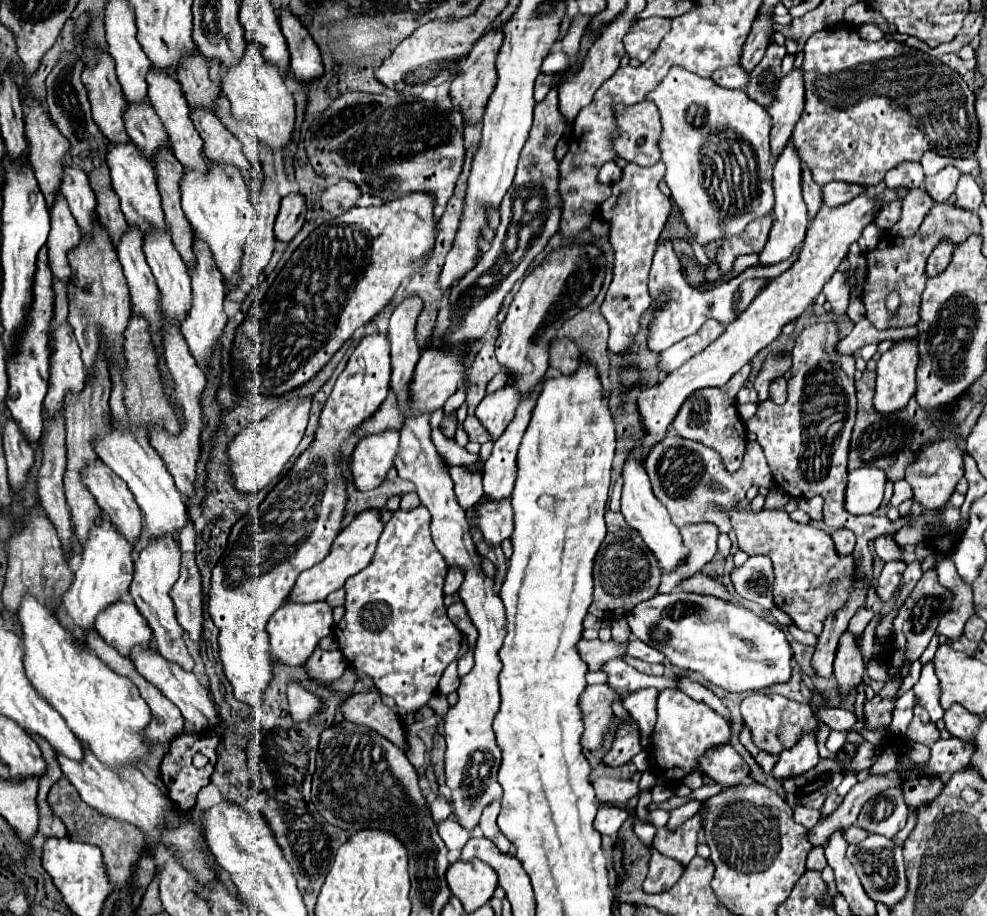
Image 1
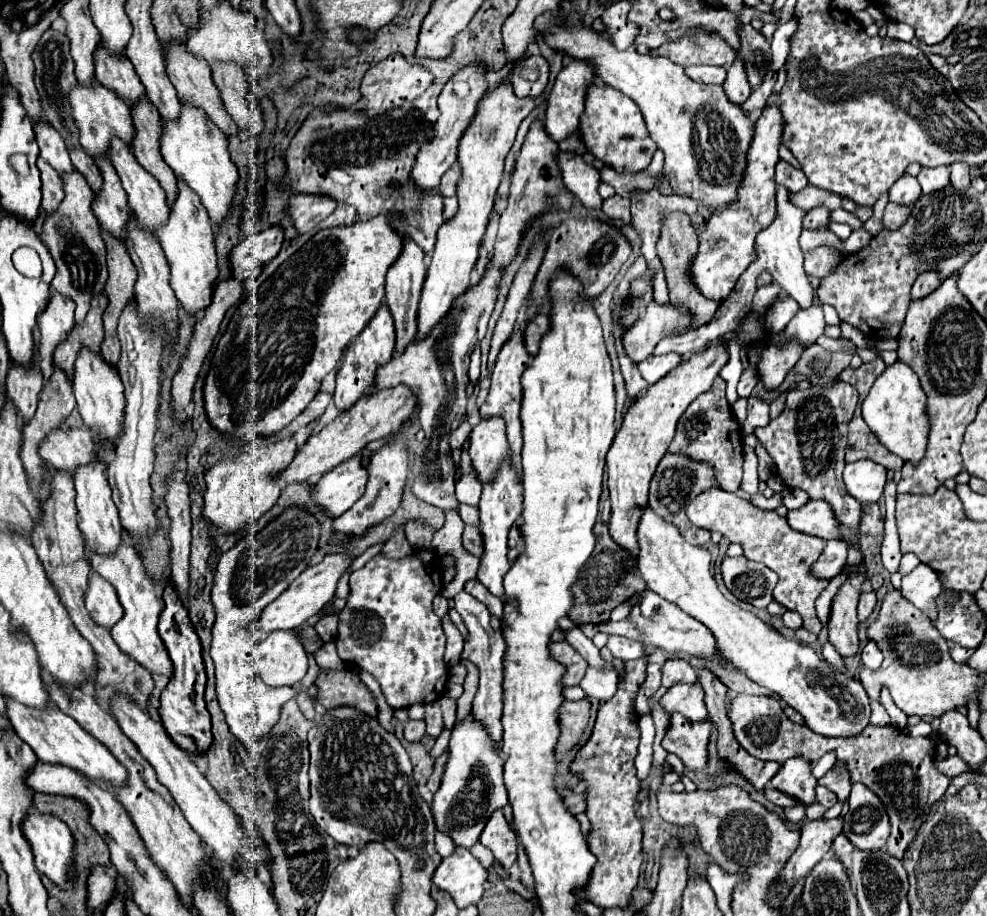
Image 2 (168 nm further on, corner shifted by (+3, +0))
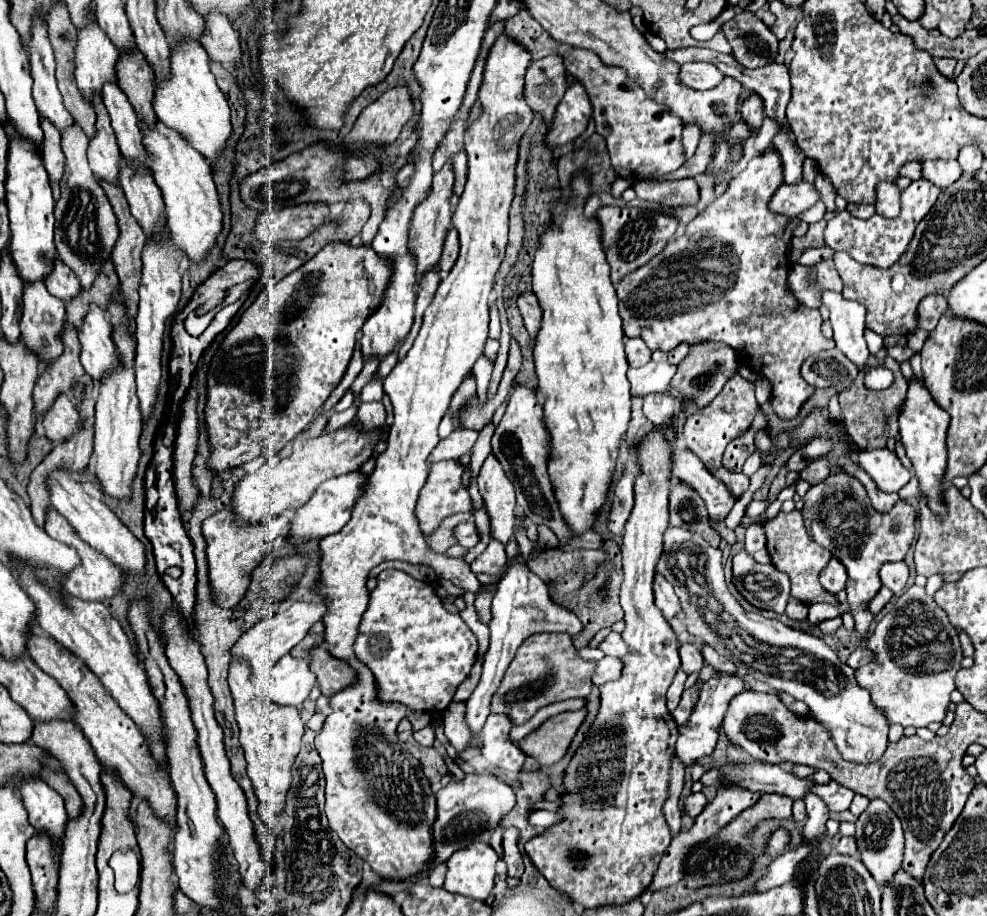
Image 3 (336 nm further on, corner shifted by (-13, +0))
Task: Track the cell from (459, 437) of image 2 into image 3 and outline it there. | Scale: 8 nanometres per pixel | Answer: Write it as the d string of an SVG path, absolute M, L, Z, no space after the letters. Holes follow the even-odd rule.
M454 429L450 433L450 437L446 437L446 439L442 439L438 443L438 447L432 451L432 457L428 457L428 463L458 459L460 455L464 455L464 453L468 453L472 449L472 445L476 443L476 439L478 439L476 431Z

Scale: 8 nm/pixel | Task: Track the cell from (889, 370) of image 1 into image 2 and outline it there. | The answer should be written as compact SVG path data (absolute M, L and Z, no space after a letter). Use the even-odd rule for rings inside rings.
M904 361L888 365L882 375L872 385L868 397L862 401L862 417L872 429L872 433L884 443L892 453L904 461L918 463L924 457L926 435L928 435L928 417L926 417L926 395L920 385L918 375Z

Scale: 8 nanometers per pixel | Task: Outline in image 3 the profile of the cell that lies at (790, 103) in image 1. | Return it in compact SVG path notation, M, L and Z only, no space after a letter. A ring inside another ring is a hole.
M768 149L764 155L750 159L748 169L736 175L730 181L728 189L688 223L684 235L680 239L672 239L664 247L664 253L658 253L656 257L652 257L652 261L628 273L628 277L618 283L616 293L620 299L620 317L626 337L640 337L650 347L650 351L670 351L680 343L726 343L736 351L738 359L742 359L752 371L772 383L772 409L780 419L790 421L798 417L802 405L816 391L816 387L808 385L800 375L802 361L814 353L832 349L834 339L826 339L822 335L820 311L802 305L800 301L796 301L794 293L788 291L788 247L798 219L776 215L768 209L768 203L780 185L782 165L774 149ZM728 251L736 259L728 259Z

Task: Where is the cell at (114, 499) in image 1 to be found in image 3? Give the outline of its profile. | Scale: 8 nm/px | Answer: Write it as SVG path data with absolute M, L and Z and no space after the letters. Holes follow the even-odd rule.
M66 393L60 395L62 397L56 397L52 409L48 409L48 413L44 413L42 417L42 425L50 441L66 441L80 429L80 415L76 411L76 405Z

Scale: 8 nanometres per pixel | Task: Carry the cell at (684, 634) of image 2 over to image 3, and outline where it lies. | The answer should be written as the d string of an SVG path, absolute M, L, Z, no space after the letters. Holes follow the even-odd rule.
M656 573L654 577L654 597L656 597L656 607L664 613L666 621L674 619L676 613L680 611L680 601L672 589L672 585L660 577L660 573Z

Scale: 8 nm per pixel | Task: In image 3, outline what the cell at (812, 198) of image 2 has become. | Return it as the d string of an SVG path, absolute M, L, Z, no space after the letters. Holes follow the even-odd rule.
M782 183L782 187L774 193L772 201L768 207L774 209L774 213L786 215L786 217L796 217L802 211L810 209L818 201L818 191L810 183L796 183L788 185Z

